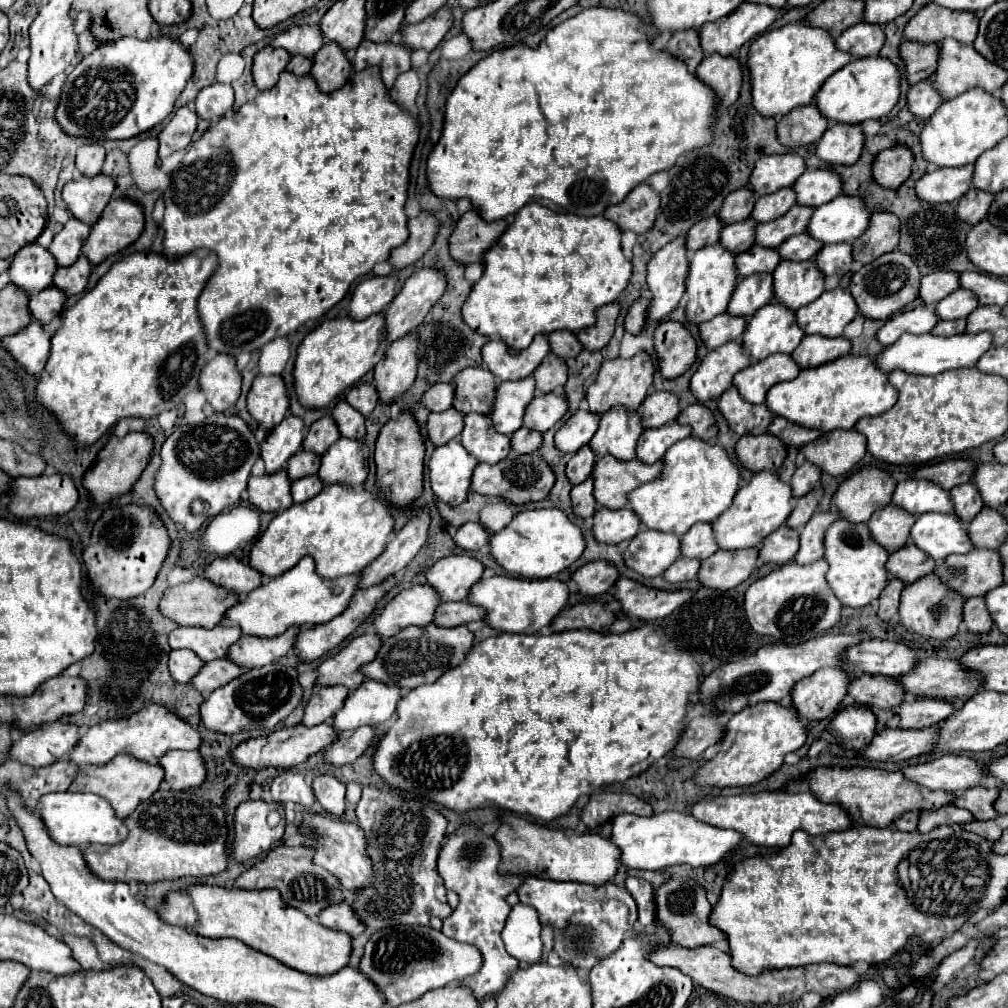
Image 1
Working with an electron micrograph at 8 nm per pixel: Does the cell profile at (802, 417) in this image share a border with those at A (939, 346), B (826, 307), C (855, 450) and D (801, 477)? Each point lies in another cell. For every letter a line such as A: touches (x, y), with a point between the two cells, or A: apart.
A: touches (878, 368)
B: apart
C: touches (837, 429)
D: apart

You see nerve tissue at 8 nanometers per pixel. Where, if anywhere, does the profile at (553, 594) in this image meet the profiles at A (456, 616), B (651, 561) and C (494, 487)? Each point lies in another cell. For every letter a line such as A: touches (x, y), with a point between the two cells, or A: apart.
A: touches (477, 606)
B: apart
C: apart

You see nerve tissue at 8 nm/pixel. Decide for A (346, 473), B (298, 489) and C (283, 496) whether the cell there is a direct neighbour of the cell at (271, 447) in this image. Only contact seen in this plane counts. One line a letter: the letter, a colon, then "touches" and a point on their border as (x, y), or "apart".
A: apart
B: apart
C: touches (276, 472)

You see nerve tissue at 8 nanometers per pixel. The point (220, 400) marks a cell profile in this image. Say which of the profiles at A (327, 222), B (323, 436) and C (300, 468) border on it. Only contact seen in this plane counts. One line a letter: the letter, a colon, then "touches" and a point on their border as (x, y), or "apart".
A: touches (224, 354)
B: apart
C: apart

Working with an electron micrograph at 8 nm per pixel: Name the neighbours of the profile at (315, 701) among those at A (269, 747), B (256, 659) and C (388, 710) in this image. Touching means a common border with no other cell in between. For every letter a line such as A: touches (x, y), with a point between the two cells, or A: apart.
A: touches (315, 725)
B: apart
C: touches (340, 708)

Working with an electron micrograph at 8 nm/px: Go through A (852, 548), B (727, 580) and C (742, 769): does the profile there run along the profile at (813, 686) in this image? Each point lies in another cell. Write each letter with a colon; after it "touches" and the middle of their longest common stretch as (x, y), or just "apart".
A: apart
B: apart
C: touches (795, 711)

